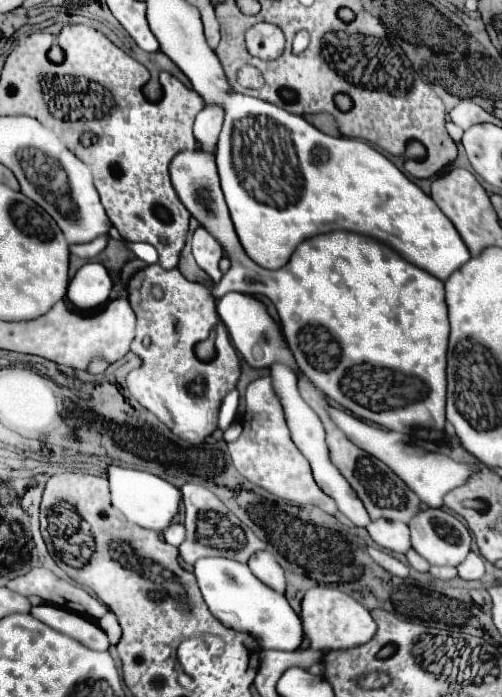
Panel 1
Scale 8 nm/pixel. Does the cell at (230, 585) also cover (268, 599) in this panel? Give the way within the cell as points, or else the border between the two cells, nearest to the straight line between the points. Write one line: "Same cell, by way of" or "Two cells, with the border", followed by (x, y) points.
Same cell, by way of (248, 599)

